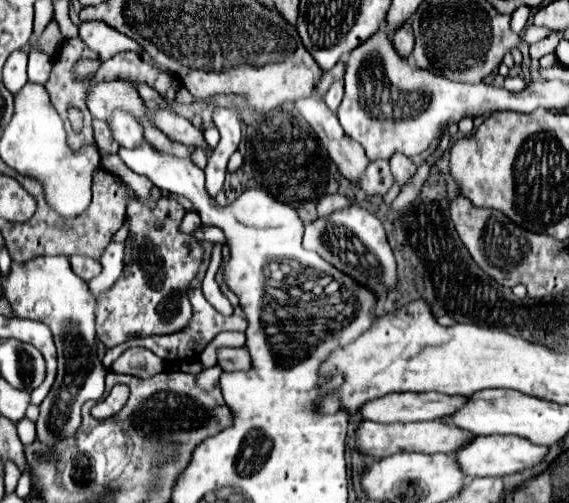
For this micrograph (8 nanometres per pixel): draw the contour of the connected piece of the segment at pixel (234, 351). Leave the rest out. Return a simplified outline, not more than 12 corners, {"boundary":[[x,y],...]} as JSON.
{"boundary":[[221,348],[219,366],[225,372],[251,368],[243,348]]}

